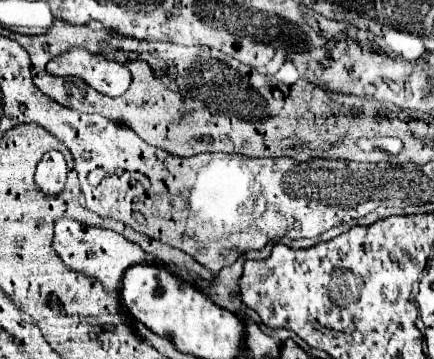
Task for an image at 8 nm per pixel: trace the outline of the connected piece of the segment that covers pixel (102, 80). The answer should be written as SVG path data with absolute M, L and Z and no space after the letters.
M84 47L68 49L66 53L48 61L48 73L80 77L92 89L108 97L124 95L132 83L132 75L126 65L114 57L92 55Z

